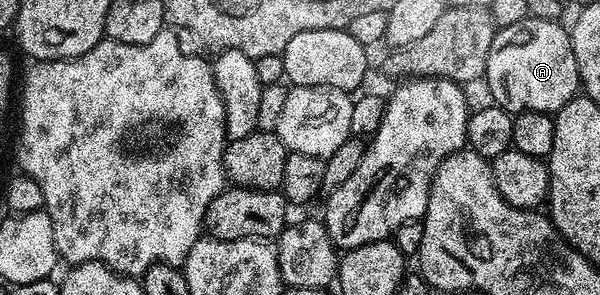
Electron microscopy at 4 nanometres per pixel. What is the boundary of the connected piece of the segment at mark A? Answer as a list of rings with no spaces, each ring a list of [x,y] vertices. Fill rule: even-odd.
[[[530,16],[521,19],[517,24],[498,27],[495,31],[495,39],[489,48],[489,60],[487,61],[487,73],[485,83],[491,89],[490,101],[506,110],[514,116],[521,112],[545,112],[554,116],[565,104],[569,104],[571,98],[580,93],[581,83],[575,48],[570,33],[562,30],[559,22],[550,22]]]

